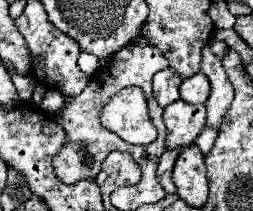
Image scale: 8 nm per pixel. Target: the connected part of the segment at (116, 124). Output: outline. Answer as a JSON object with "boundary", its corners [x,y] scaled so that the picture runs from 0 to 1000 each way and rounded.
{"boundary":[[[557,417],[462,436],[399,531],[399,588],[510,682],[597,682],[621,607],[597,588],[581,464]]]}

